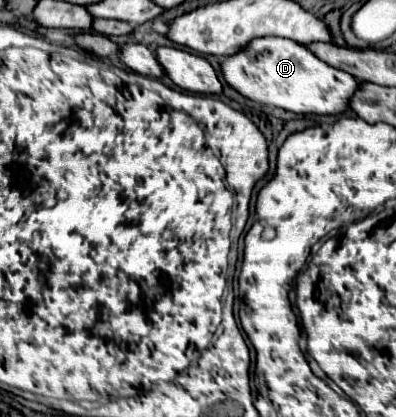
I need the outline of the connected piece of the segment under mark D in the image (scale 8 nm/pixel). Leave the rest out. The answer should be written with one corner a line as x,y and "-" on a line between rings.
274,36
250,40
246,50
226,56
220,62
220,70
224,80
244,98
296,114
340,114
348,110
350,96
358,88
358,80
348,72
340,72
316,60
308,48
294,40

